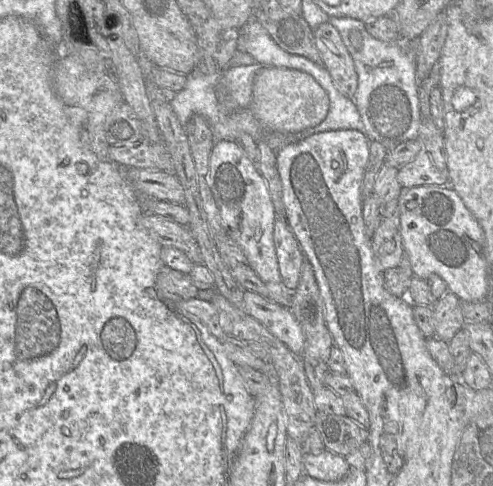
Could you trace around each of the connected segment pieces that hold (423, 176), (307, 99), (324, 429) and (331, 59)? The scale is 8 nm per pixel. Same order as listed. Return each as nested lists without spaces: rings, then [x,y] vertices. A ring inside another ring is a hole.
[[[424,149],[411,162],[398,169],[397,180],[403,188],[423,185],[447,186],[449,183],[447,173],[433,164]]]
[[[261,66],[255,75],[249,108],[267,130],[297,133],[321,123],[329,110],[326,91],[309,74],[275,66]]]
[[[317,411],[315,429],[319,432],[325,449],[343,457],[369,439],[369,431],[346,415]]]
[[[326,22],[314,30],[314,38],[323,66],[331,76],[335,88],[342,95],[353,99],[358,86],[358,75],[339,32]]]

